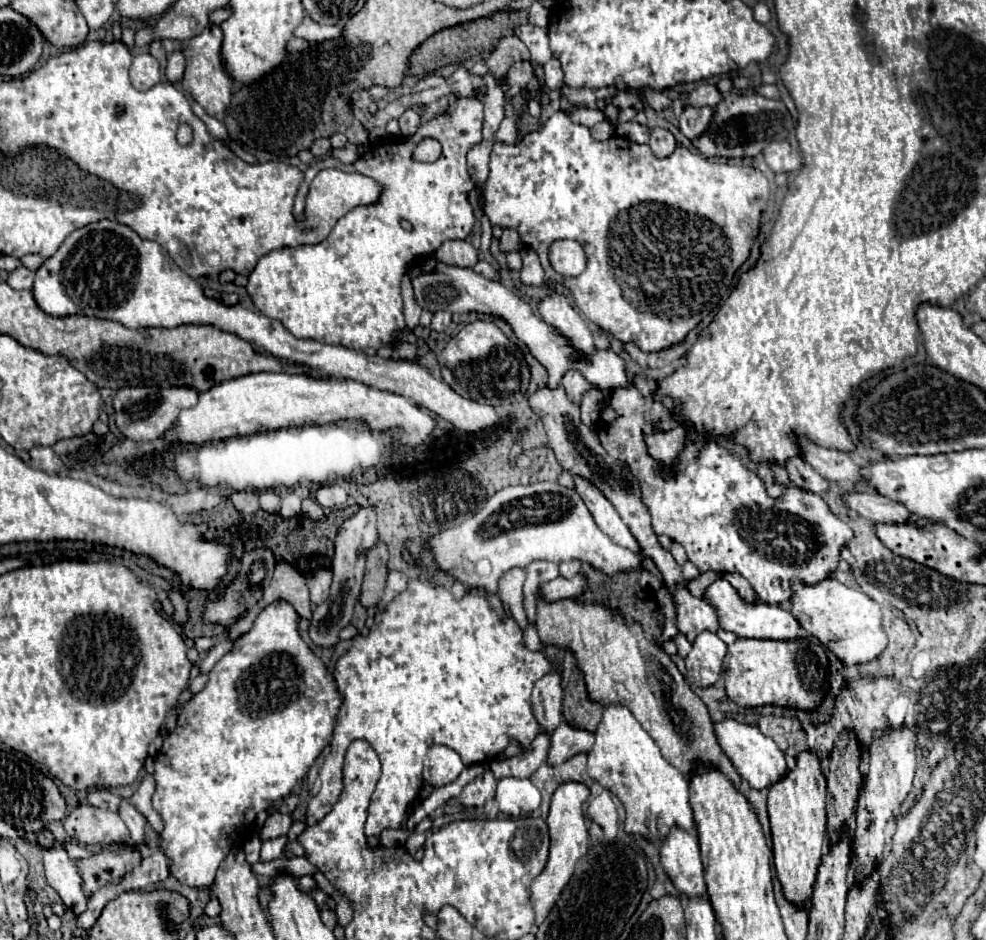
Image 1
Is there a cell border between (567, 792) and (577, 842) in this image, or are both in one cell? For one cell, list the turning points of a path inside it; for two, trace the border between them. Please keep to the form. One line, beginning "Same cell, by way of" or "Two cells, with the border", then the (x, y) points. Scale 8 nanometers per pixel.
Same cell, by way of (579, 836)

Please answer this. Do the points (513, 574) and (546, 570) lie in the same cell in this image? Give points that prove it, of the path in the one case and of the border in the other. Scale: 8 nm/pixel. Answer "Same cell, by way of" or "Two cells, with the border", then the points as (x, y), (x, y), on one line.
Two cells, with the border (525, 570), (526, 580), (523, 586), (523, 606), (526, 610), (527, 620), (529, 622)

